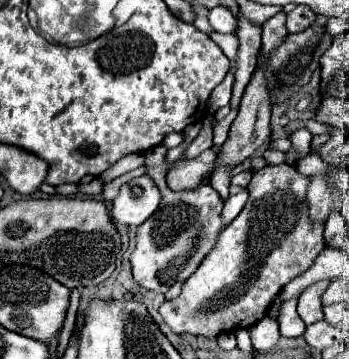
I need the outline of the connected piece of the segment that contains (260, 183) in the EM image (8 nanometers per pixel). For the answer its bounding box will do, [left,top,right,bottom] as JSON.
[160,165,324,337]

